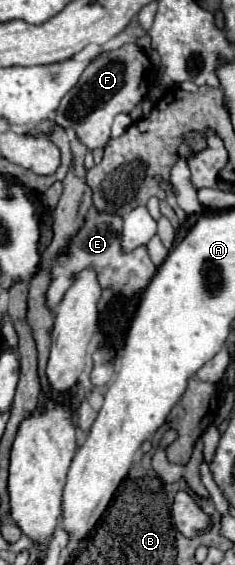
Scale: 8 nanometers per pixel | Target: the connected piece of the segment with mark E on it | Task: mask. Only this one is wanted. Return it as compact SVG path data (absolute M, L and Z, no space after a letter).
M100 212L100 214L94 214L86 220L84 228L70 240L68 252L54 260L52 284L50 284L50 290L46 294L46 304L50 308L54 308L62 300L62 294L70 288L74 276L80 270L90 268L90 266L96 268L96 274L98 274L98 280L100 280L102 288L112 288L114 292L120 292L124 296L132 296L134 292L144 290L148 286L150 278L156 272L156 266L152 264L152 260L146 252L146 246L140 246L134 252L124 254L122 248L120 248L120 238L118 238L120 232L122 232L122 218L120 216Z

